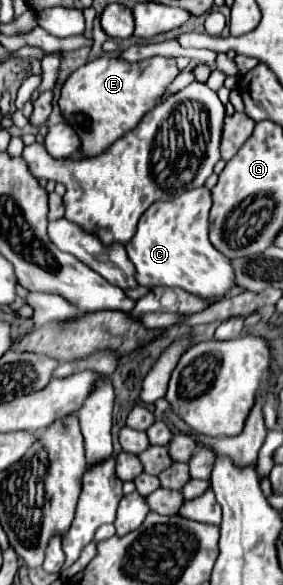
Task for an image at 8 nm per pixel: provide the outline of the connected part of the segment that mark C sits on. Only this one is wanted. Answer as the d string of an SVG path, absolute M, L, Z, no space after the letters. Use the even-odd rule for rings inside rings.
M198 187L182 193L172 201L152 203L138 221L136 235L126 243L128 259L136 269L138 285L180 287L206 301L222 299L234 283L232 261L226 259L208 241L208 211L212 207L210 189Z

